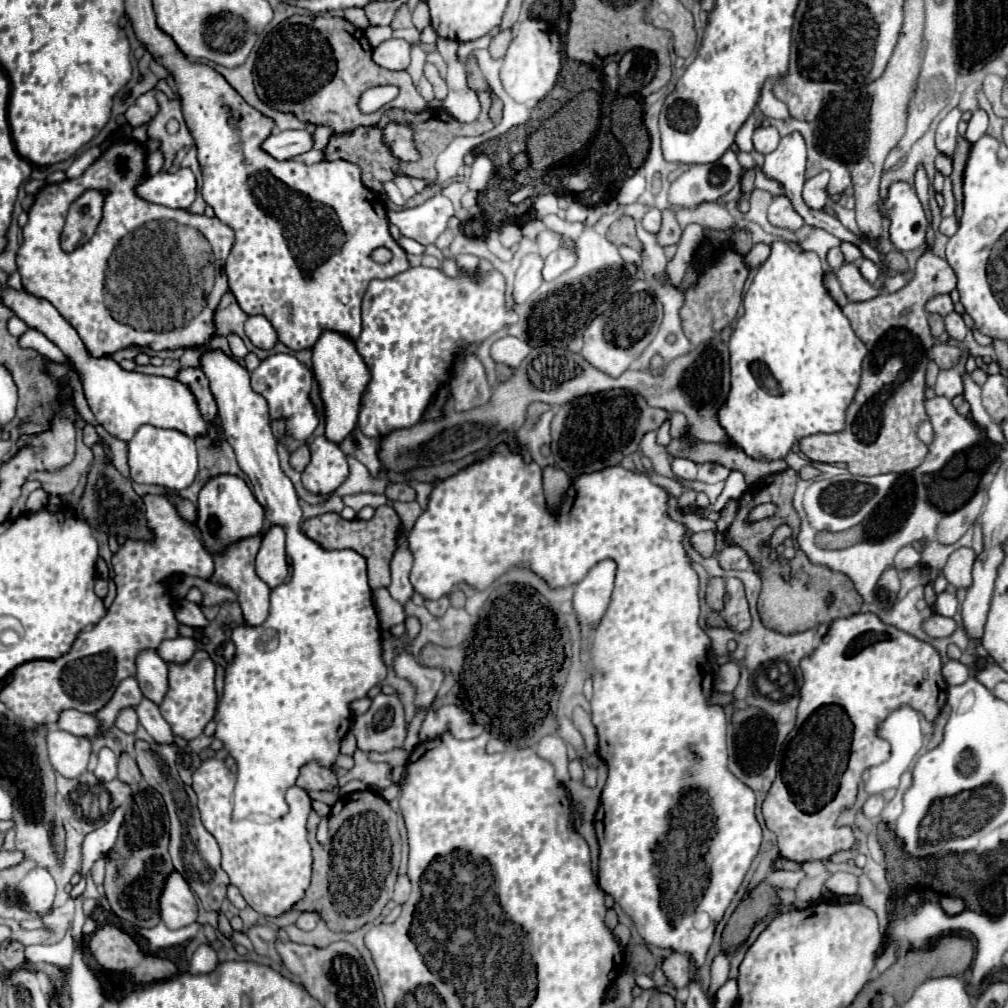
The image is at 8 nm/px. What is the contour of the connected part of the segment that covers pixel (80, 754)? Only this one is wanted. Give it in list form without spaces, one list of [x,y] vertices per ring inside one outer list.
[[[58,728],[48,730],[46,746],[52,768],[64,778],[78,778],[86,770],[88,758],[92,754],[90,740],[70,736]]]

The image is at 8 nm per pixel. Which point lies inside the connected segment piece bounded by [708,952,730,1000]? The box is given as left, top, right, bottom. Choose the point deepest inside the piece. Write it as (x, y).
(720, 968)

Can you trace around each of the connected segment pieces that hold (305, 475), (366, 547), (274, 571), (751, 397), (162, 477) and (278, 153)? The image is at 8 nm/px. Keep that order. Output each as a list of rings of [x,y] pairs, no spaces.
[[[326,436],[310,442],[310,464],[302,472],[302,484],[310,494],[328,496],[348,478],[344,452]]]
[[[384,504],[380,508],[376,508],[374,518],[370,520],[344,520],[338,514],[322,514],[316,518],[310,518],[302,524],[302,530],[308,538],[312,538],[314,542],[318,542],[322,548],[326,550],[356,550],[360,556],[366,558],[368,562],[368,580],[370,580],[370,588],[384,588],[390,584],[390,560],[398,548],[396,536],[402,530],[402,518],[398,516],[398,512]]]
[[[270,526],[270,530],[264,534],[260,552],[256,556],[256,574],[270,588],[276,588],[284,582],[284,578],[288,574],[288,564],[286,564],[282,528]]]
[[[780,240],[770,246],[770,256],[764,264],[760,264],[750,288],[744,294],[744,316],[736,322],[728,342],[732,388],[720,420],[732,444],[742,448],[748,456],[778,460],[806,436],[818,432],[832,434],[844,428],[846,408],[854,400],[860,384],[860,368],[866,356],[866,346],[854,334],[840,306],[824,288],[824,270],[818,256],[814,252],[796,252]]]
[[[142,426],[134,434],[128,444],[128,466],[130,476],[138,484],[156,484],[166,490],[180,492],[182,488],[190,486],[196,478],[196,444],[190,436],[182,434],[180,430],[156,428],[156,426]]]
[[[286,130],[286,132],[272,132],[270,138],[262,144],[266,152],[270,152],[276,160],[290,160],[308,152],[314,146],[312,132],[306,130]]]

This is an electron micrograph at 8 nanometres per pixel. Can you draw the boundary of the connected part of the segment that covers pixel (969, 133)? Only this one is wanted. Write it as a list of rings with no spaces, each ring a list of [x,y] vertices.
[[[976,110],[970,118],[970,122],[968,122],[968,130],[966,130],[964,136],[966,136],[966,140],[976,142],[984,136],[986,128],[988,128],[988,114],[984,110]]]

